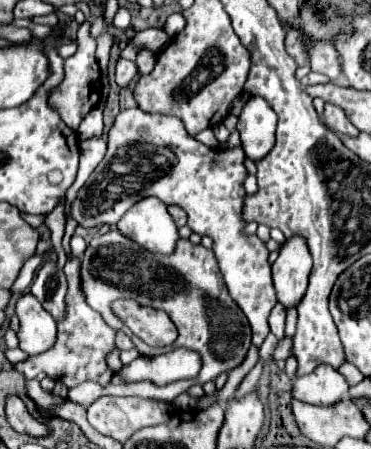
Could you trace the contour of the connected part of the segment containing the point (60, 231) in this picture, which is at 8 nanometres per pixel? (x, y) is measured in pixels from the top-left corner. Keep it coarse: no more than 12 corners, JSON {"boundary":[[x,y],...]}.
{"boundary":[[65,198],[46,215],[44,224],[51,232],[57,254],[57,270],[63,269],[67,256],[62,248],[65,232]]}

